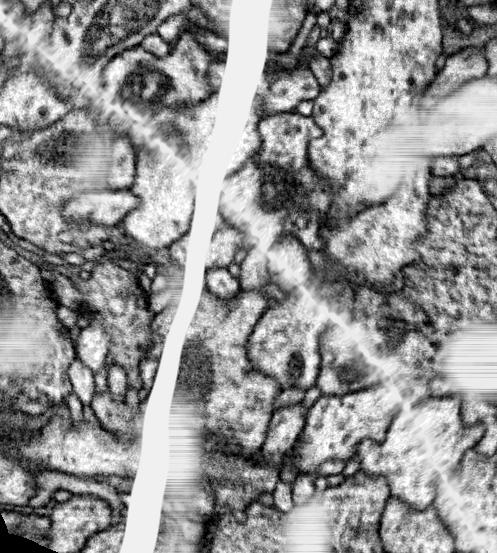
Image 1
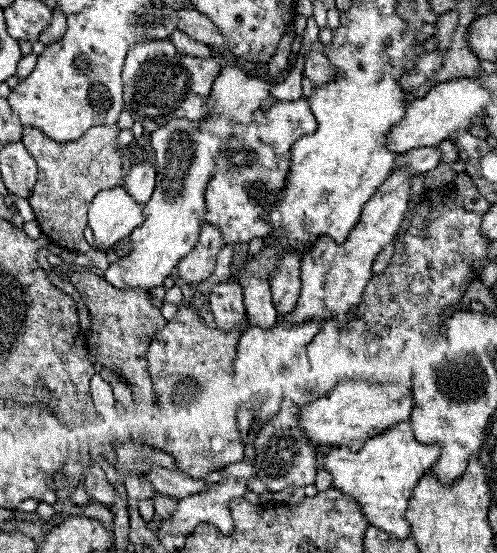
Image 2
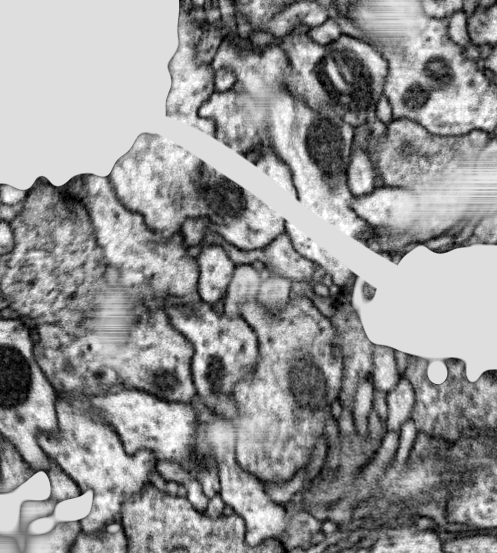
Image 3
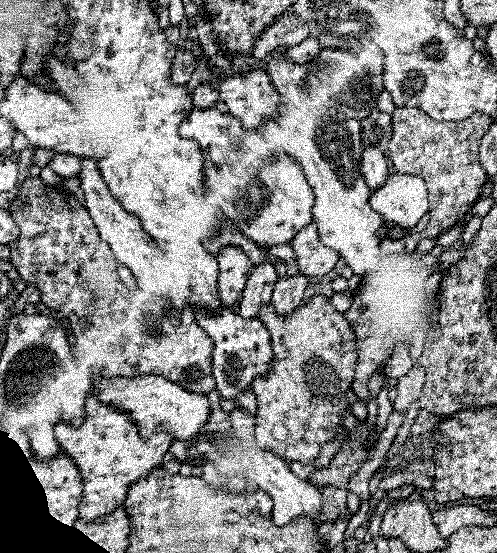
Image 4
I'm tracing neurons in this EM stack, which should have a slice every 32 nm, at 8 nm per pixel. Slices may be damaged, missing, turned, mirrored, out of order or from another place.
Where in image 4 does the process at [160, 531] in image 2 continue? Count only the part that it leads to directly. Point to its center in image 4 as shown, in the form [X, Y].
[292, 497]

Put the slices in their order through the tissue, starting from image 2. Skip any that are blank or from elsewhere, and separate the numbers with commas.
2, 4, 3, 1

